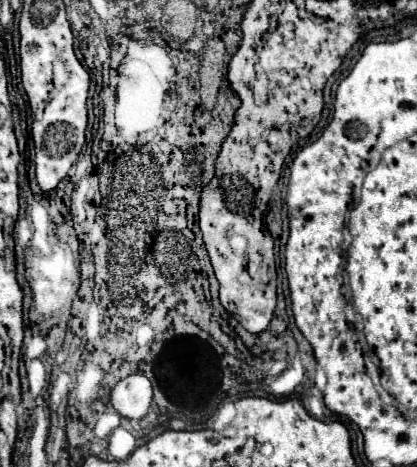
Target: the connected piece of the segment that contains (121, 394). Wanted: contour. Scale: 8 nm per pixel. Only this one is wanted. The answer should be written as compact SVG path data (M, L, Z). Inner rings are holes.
M132 374L112 388L110 402L120 416L140 420L146 416L152 402L152 384L146 376Z

